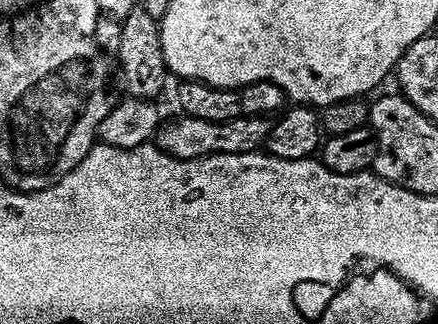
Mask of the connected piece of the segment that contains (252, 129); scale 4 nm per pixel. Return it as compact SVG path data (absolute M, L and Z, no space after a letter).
M241 115L232 119L229 124L206 122L204 119L176 116L175 121L163 120L154 132L153 144L169 157L181 161L197 157L211 157L214 153L256 153L265 146L268 135L274 129L275 122L268 117L251 117Z

